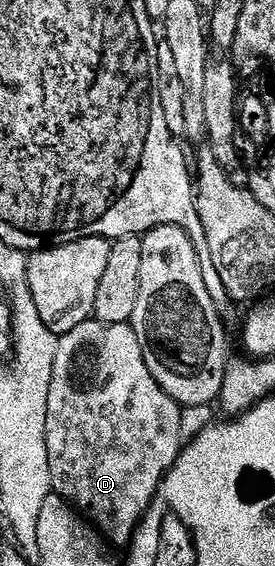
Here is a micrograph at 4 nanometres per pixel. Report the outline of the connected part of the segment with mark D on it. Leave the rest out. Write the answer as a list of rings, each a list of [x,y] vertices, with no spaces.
[[[85,319],[59,338],[46,413],[46,449],[52,489],[82,513],[113,548],[124,549],[131,544],[161,481],[176,463],[184,443],[181,413],[180,404],[162,390],[150,373],[131,324],[110,326]]]

